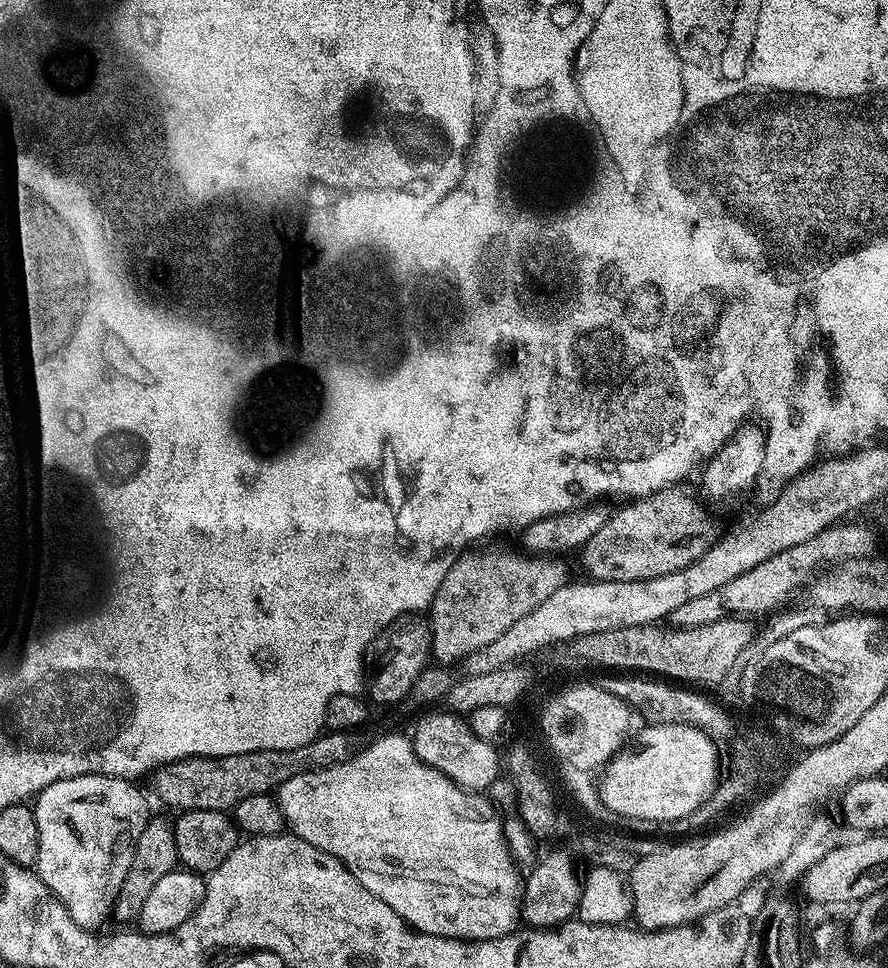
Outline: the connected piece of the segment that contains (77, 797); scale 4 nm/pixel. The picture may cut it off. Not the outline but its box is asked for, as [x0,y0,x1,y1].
[34,776,148,929]

